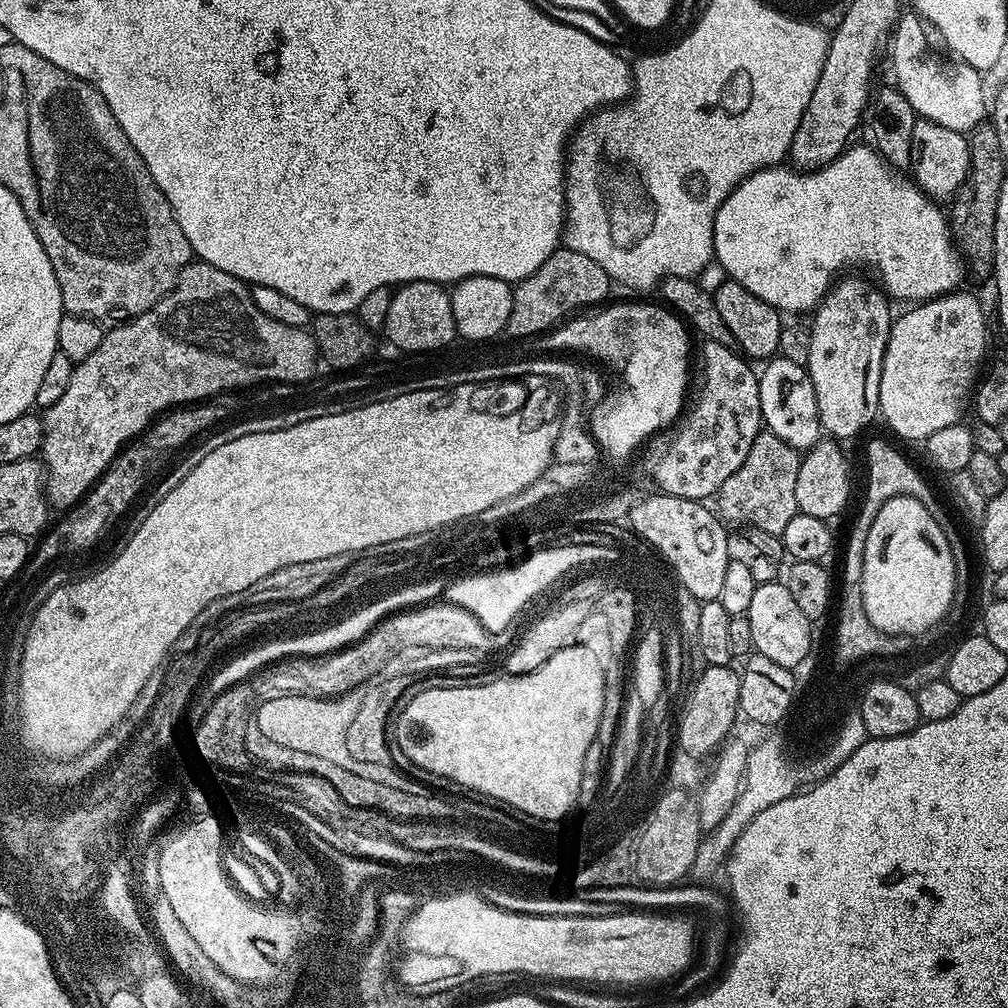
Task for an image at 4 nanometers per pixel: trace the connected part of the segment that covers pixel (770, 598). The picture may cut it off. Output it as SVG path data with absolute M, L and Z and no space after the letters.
M784 583L756 585L747 618L750 622L750 631L754 633L755 651L770 658L770 662L778 662L778 666L794 669L802 658L813 655L813 621L808 620L806 614L802 614L802 610L794 603L794 597L790 595L790 590Z

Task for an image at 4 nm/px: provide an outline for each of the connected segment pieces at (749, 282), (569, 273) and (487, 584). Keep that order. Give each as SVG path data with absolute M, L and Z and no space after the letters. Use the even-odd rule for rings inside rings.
M849 146L842 155L834 158L834 162L821 168L797 170L792 166L784 167L773 166L755 172L730 193L716 212L712 247L715 263L720 263L728 271L727 279L737 280L750 290L750 294L762 298L762 302L774 306L777 312L811 313L819 308L837 277L845 270L859 269L856 268L859 264L872 268L871 275L893 301L933 300L947 296L963 285L960 283L966 277L966 265L956 241L952 239L945 209L943 212L940 209L943 207L918 187L915 179L889 165L875 147ZM891 232L900 233L896 240L884 240L884 236ZM908 232L932 233L921 238L920 248L908 248L912 244Z
M563 246L557 248L554 254L550 254L550 258L546 258L546 262L542 262L542 266L538 266L538 270L534 270L534 274L513 287L507 335L539 337L563 324L573 314L603 305L609 299L608 284L610 278L606 270L602 270L594 258L586 258L586 254L578 250Z
M556 544L532 551L514 565L463 575L447 585L447 603L458 605L471 613L489 635L500 634L511 624L526 601L541 597L548 582L570 568L572 562L578 562L576 552L578 550L567 550L564 544Z

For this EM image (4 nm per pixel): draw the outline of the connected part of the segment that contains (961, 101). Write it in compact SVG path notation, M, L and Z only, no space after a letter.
M914 10L903 11L900 19L896 21L890 40L890 49L892 48L890 62L896 78L895 85L911 104L917 117L937 122L938 125L945 126L946 129L958 130L965 134L971 133L977 125L985 121L988 114L988 92L984 90L981 78L983 75L979 69L971 67L964 61L951 59L948 61L936 54L932 50L923 28L926 28L925 23Z

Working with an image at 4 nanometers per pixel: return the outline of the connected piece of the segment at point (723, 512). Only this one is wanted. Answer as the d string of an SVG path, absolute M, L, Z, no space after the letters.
M762 430L758 438L754 438L754 446L750 446L746 462L742 462L742 466L738 466L738 470L730 474L730 478L726 478L720 488L719 515L729 525L744 524L767 532L784 533L786 522L790 522L790 518L797 514L795 490L798 487L801 459L801 453L791 448L782 438L776 437L769 430Z

